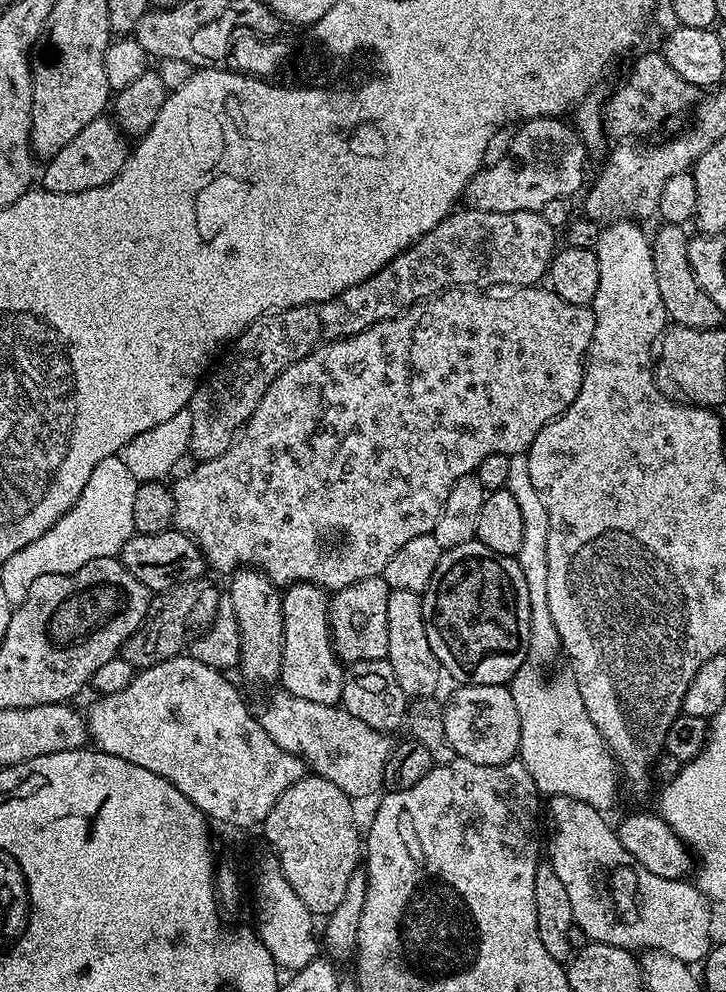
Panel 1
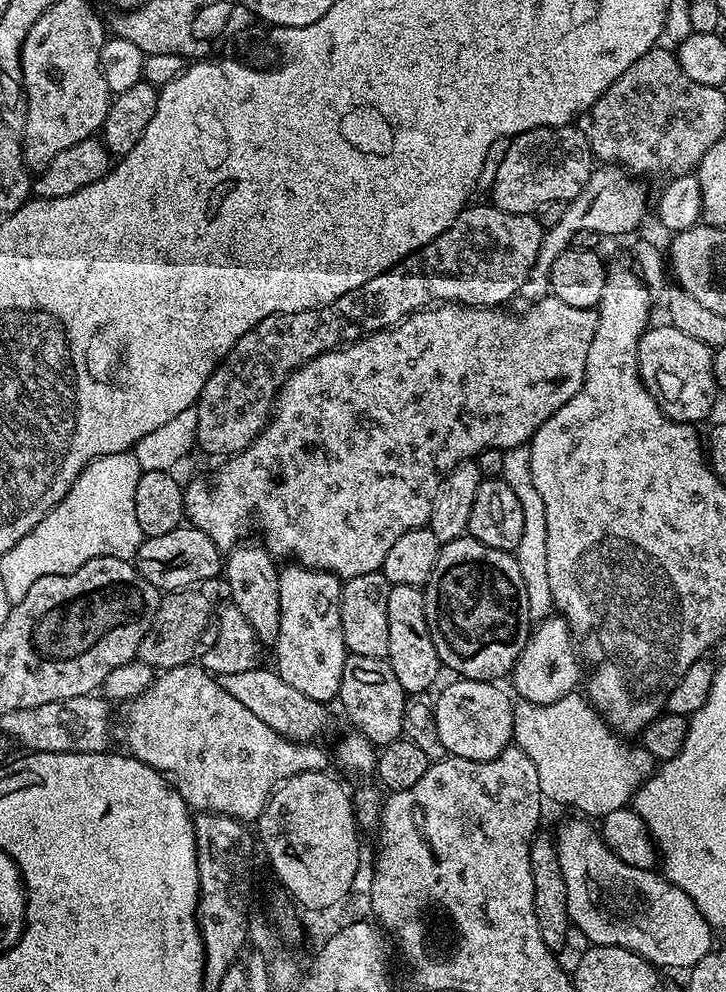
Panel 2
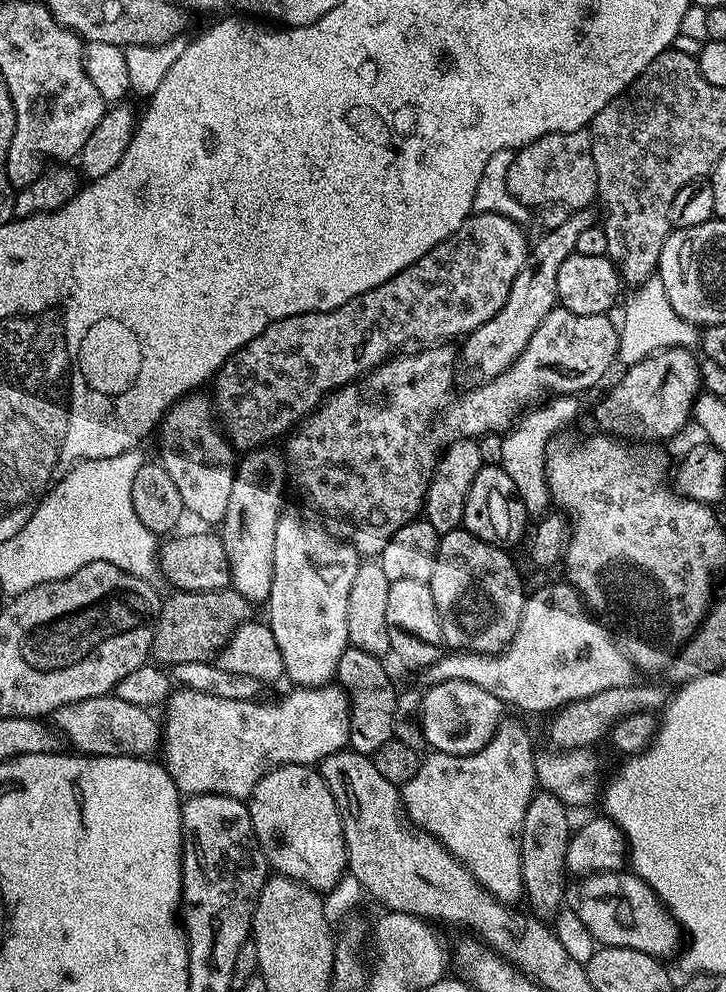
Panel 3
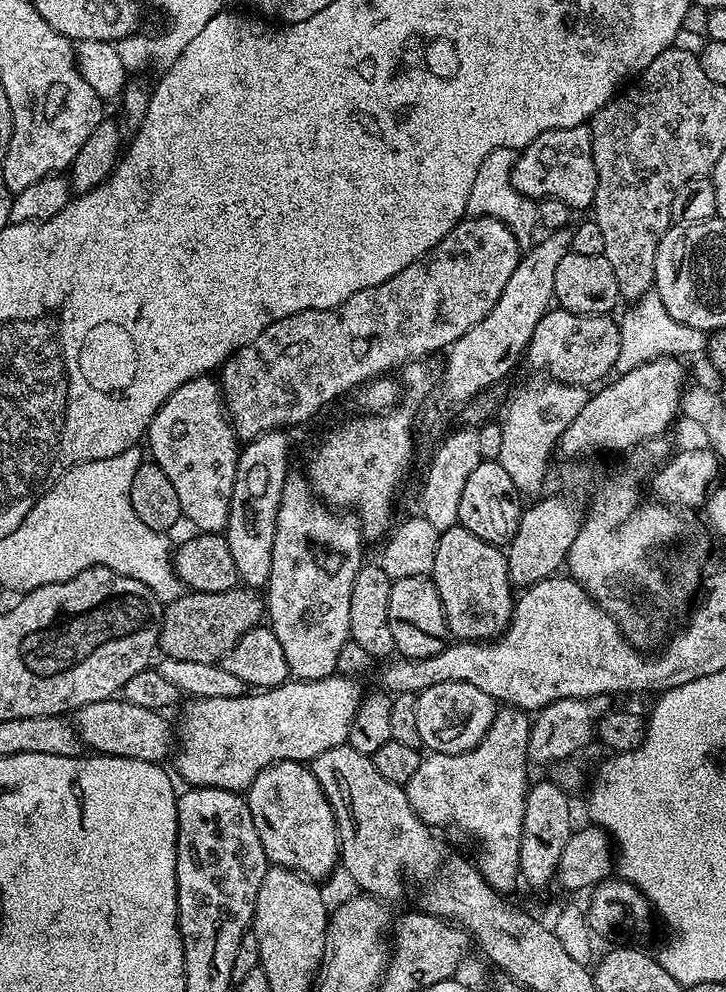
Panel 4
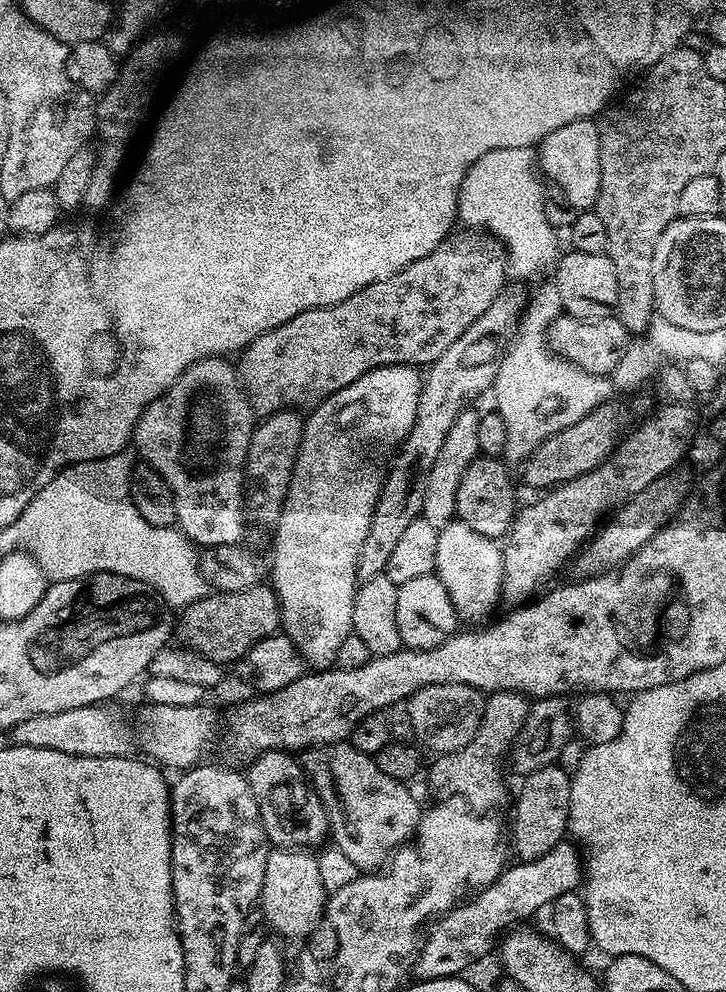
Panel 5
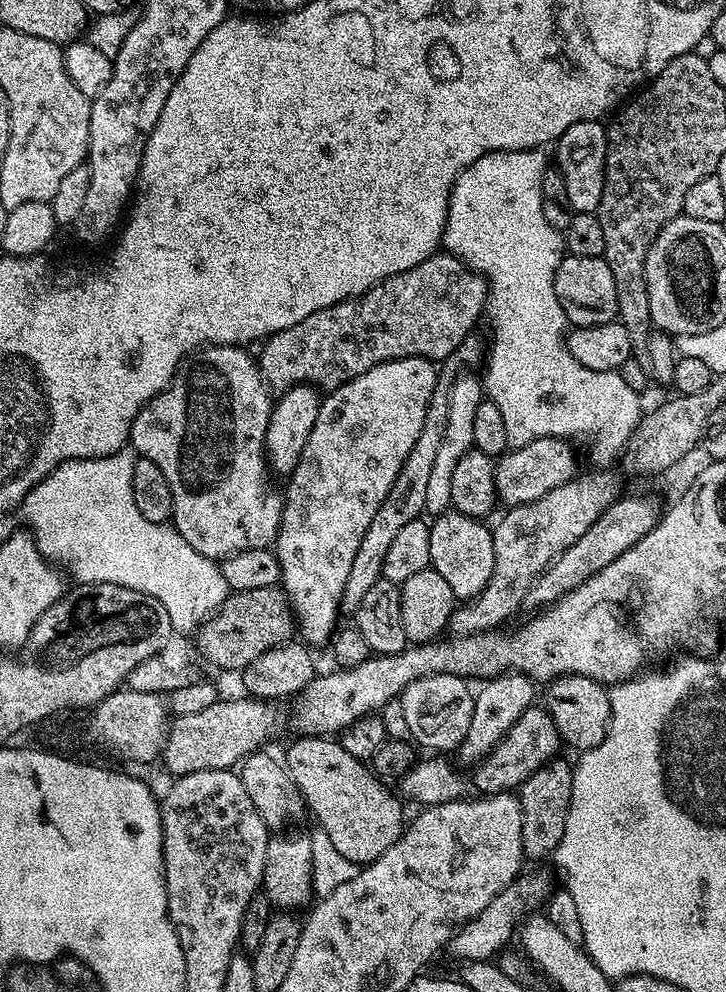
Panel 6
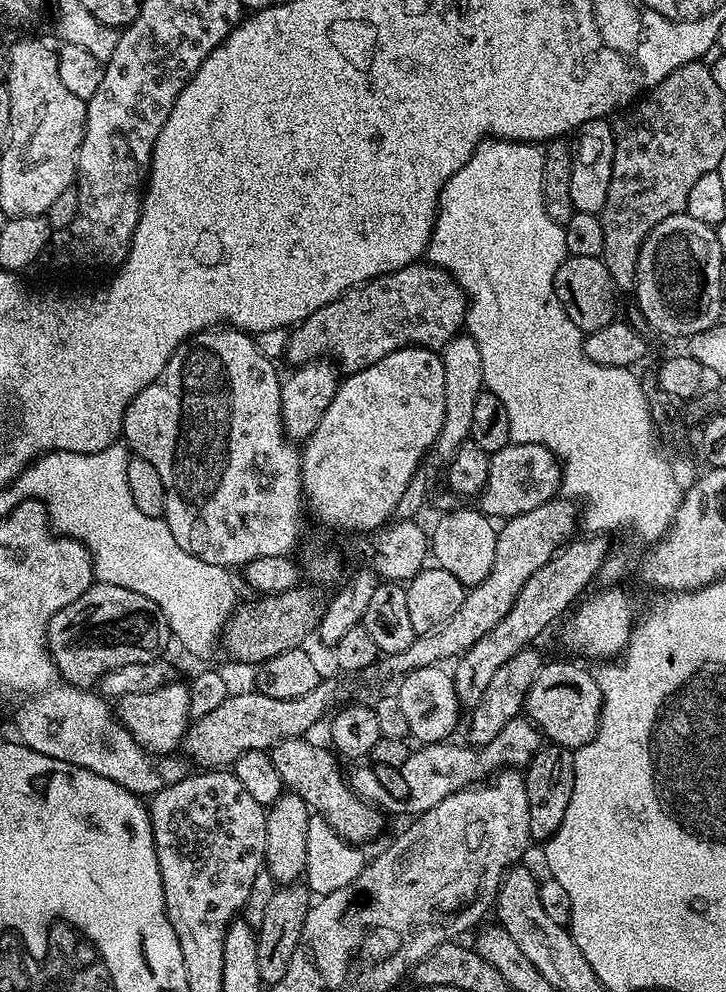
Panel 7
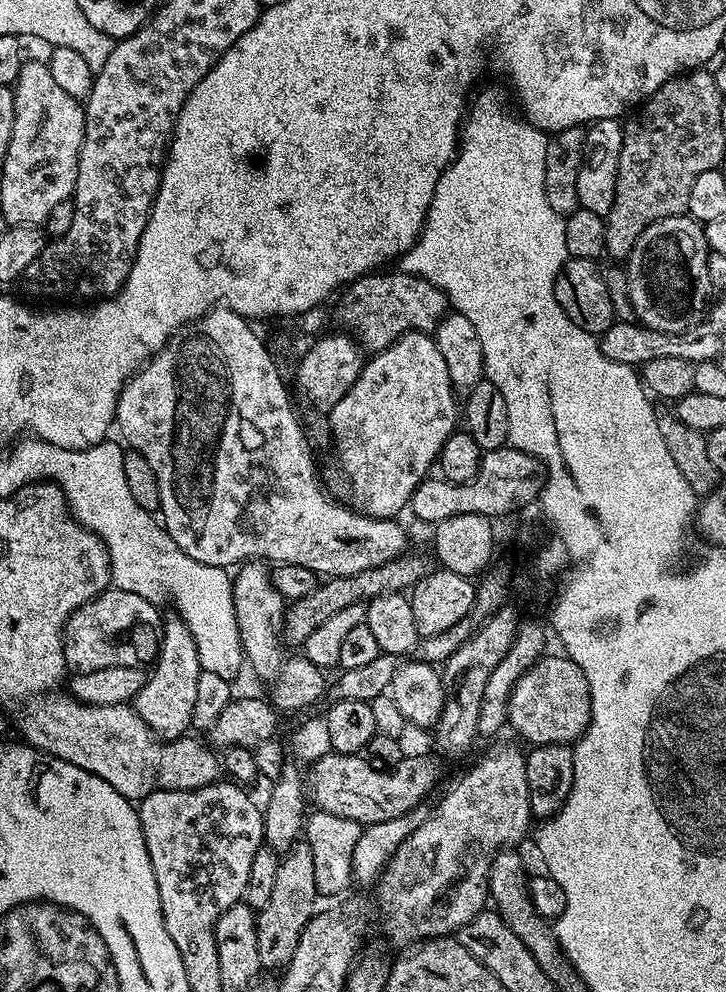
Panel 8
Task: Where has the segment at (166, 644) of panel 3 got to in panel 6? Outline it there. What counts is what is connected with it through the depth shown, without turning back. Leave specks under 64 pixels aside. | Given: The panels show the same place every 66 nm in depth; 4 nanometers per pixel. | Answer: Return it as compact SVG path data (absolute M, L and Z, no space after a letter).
M283 587L232 592L223 606L209 620L205 620L194 633L196 648L216 668L239 673L258 654L289 643L294 636L292 608Z

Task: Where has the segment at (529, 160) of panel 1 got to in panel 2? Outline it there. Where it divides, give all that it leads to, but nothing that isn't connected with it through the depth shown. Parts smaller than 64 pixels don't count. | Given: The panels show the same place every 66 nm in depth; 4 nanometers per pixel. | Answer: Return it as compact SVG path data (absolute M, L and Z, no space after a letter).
M576 126L535 128L519 132L508 140L506 154L495 165L496 177L490 185L491 203L507 212L535 214L538 206L555 200L573 200L590 182L594 167L587 135Z

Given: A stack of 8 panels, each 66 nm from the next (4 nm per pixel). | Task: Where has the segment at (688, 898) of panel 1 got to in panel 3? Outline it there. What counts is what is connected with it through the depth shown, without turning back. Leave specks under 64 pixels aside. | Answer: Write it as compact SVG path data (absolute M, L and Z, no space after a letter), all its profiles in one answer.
M619 870L596 872L583 880L578 913L571 906L565 906L554 921L558 942L562 942L562 950L566 950L574 962L588 965L598 944L641 950L659 960L667 960L677 952L682 926L656 889L642 877L628 870Z

